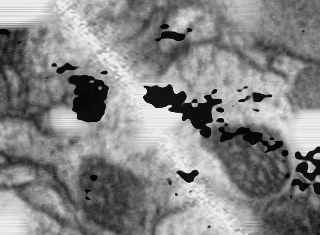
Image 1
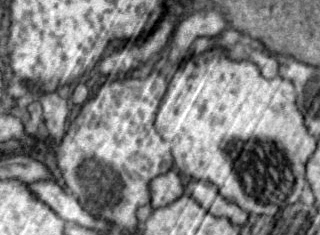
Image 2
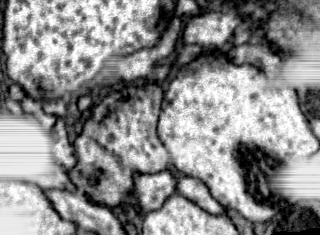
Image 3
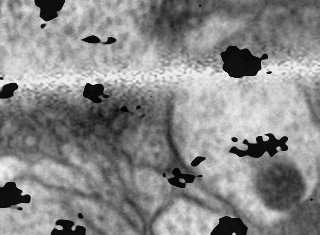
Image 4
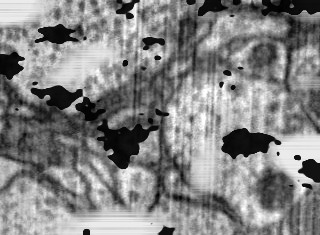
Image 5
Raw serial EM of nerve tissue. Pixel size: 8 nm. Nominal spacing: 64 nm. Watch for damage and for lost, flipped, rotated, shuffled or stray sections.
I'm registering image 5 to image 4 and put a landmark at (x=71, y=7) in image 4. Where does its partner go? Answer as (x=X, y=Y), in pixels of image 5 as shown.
(x=79, y=7)

